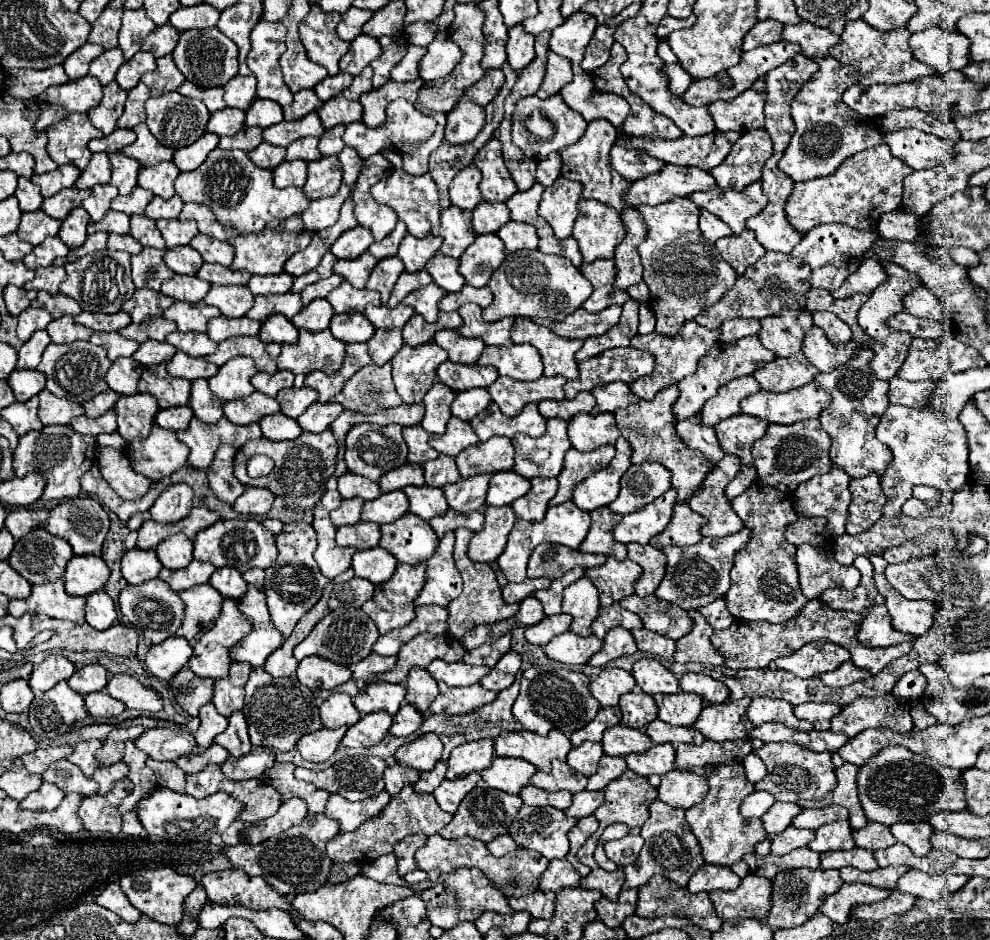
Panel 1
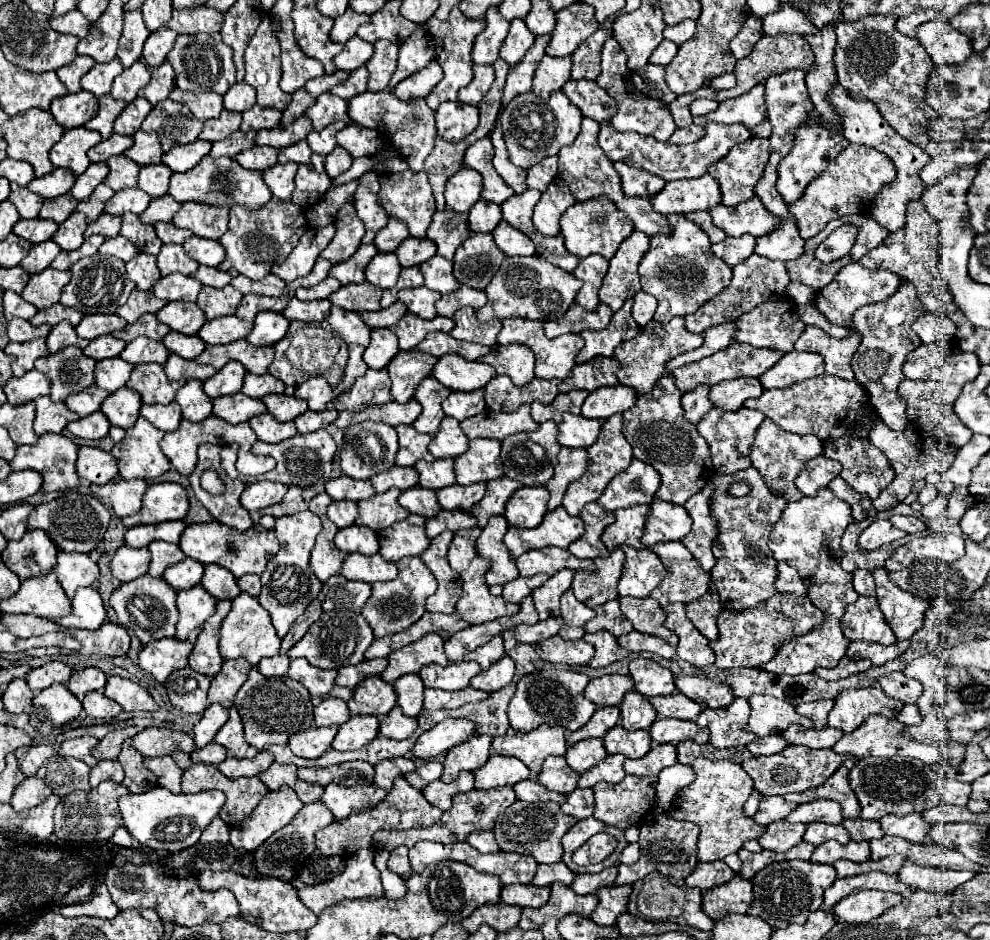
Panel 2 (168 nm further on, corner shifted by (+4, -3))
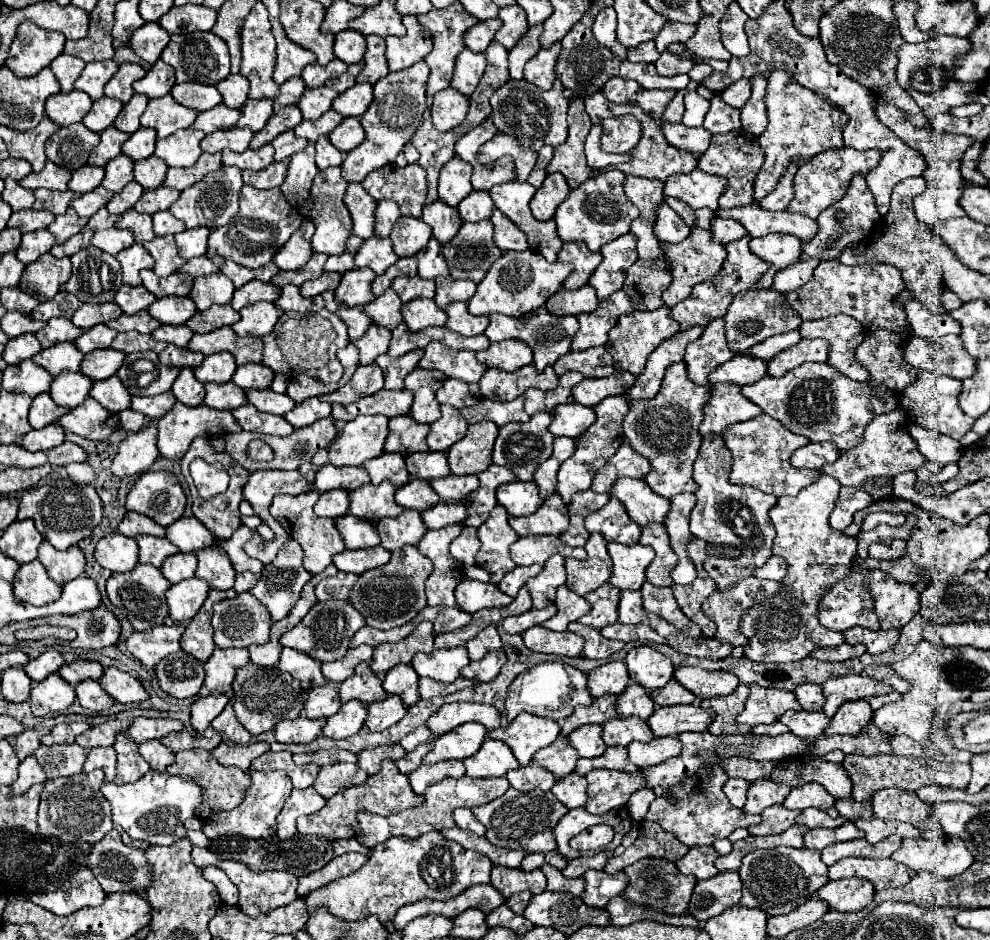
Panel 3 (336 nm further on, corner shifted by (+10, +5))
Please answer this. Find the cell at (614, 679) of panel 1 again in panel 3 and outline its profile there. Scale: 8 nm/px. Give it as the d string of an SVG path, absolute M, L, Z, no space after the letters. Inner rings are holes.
M623 662L603 664L587 674L587 688L593 698L605 694L621 694L627 684L629 684L629 674Z

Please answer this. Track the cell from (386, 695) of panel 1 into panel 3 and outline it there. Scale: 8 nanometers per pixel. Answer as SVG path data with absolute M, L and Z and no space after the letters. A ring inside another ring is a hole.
M367 662L357 664L353 676L349 676L341 690L339 690L341 702L347 700L359 700L363 704L373 704L387 698L387 692L383 690L383 682L377 678L377 674L371 670Z

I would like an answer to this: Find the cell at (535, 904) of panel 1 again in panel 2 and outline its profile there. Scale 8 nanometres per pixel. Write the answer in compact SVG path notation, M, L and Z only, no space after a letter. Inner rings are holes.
M511 884L501 888L501 900L521 908L539 908L549 900L549 886L533 884Z

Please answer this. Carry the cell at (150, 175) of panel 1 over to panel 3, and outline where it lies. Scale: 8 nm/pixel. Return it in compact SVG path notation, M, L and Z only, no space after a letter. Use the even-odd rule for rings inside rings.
M149 156L141 162L135 162L133 176L143 188L157 188L163 186L165 172L167 172L167 164L157 156Z

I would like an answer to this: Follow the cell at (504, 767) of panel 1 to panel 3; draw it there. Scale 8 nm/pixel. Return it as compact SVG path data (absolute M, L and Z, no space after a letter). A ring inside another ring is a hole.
M491 738L483 742L481 750L475 756L469 756L467 760L463 760L463 764L471 778L505 776L507 770L519 768L519 762L509 750L509 746Z

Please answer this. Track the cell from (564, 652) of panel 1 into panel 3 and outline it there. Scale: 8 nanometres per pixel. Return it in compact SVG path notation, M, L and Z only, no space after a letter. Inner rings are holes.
M533 626L523 634L523 642L533 652L557 654L557 656L581 656L585 640L575 632L553 632L543 626Z

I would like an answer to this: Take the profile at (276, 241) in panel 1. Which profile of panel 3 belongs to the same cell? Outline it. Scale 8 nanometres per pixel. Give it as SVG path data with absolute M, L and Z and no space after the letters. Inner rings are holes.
M243 186L239 194L237 214L233 216L233 220L229 220L229 224L219 226L211 232L207 256L209 258L221 256L251 270L261 268L273 260L277 250L291 238L291 234L301 226L303 220L305 218L293 204L285 200L279 188L257 190L253 186Z

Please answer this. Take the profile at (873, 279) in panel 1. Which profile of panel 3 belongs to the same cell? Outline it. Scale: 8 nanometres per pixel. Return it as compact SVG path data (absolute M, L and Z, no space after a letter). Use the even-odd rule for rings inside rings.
M827 260L815 268L813 278L805 286L801 286L797 292L785 294L785 300L789 300L789 306L797 310L797 314L803 320L819 320L837 314L847 314L867 330L887 328L897 330L903 336L911 336L913 332L905 318L903 306L893 304L895 294L899 294L901 290L905 290L905 284L895 266L889 264L845 266L837 260Z

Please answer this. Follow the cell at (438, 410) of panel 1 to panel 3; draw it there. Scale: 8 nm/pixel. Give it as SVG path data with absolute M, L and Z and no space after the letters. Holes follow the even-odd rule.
M415 368L407 378L405 378L405 388L415 394L413 406L411 406L411 418L415 422L425 422L433 424L439 420L439 402L435 400L435 392L441 388L445 382L445 376L437 370L423 370Z

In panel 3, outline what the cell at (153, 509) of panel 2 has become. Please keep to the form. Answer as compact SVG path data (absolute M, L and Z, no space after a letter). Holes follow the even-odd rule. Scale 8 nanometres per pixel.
M145 472L129 490L125 508L169 526L183 516L185 492L171 472Z

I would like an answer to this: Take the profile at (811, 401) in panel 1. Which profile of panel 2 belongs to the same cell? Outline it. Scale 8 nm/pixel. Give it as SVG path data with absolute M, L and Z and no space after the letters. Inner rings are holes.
M827 374L801 380L799 384L793 384L783 390L763 390L759 398L749 398L743 406L763 412L787 432L813 434L821 442L839 440L843 436L867 438L875 422L881 420L879 414L871 410L867 392L855 380L847 382L843 378Z

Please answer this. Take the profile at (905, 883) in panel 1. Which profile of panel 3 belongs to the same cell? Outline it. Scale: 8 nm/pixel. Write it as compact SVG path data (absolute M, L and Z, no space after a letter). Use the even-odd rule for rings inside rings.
M957 838L903 840L901 848L893 852L891 858L915 872L925 870L941 878L959 876L973 864L971 852Z

